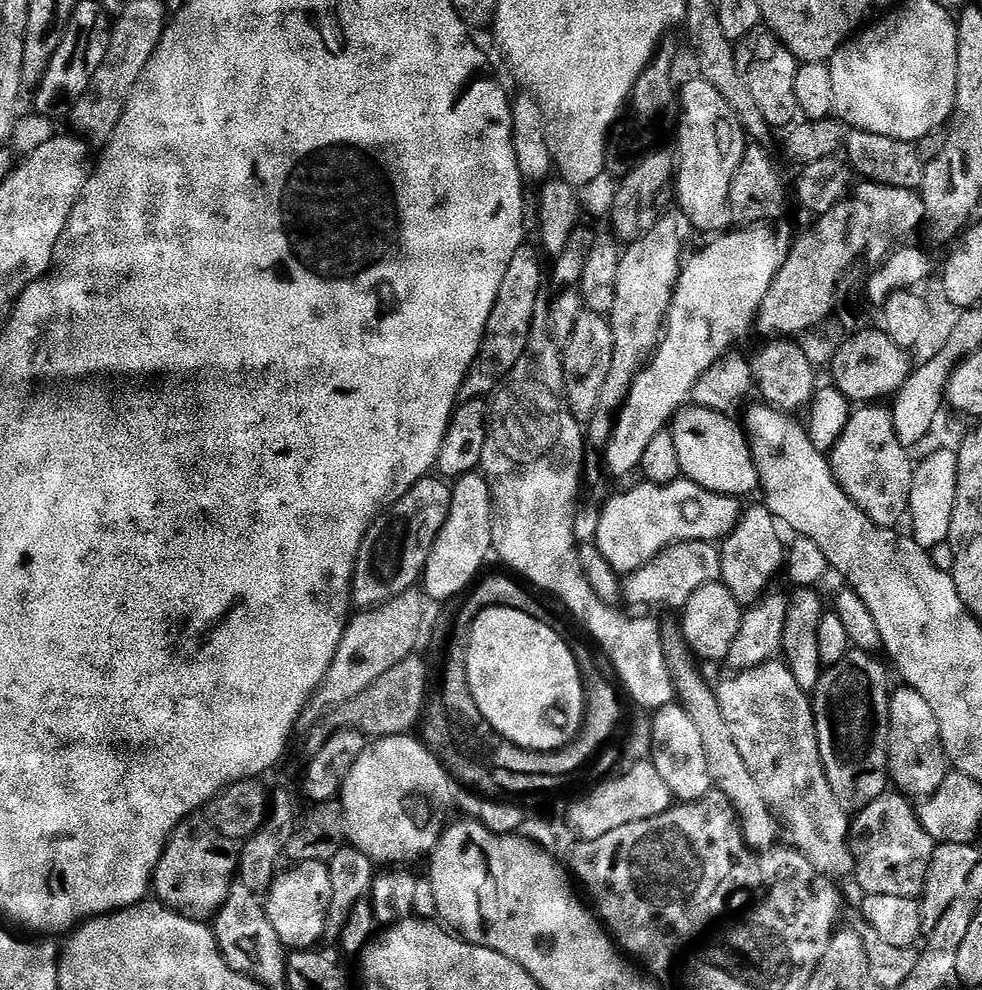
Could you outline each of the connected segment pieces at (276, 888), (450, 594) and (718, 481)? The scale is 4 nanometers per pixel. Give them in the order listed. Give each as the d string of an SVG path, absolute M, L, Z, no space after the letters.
M305 860L292 866L289 872L281 871L272 881L272 887L266 893L268 917L278 930L278 938L288 950L312 950L316 943L324 940L324 931L328 921L328 911L332 903L330 878L327 863L318 860Z
M468 473L459 477L451 489L451 512L435 540L422 577L424 594L438 604L461 595L479 577L478 572L494 548L495 505L488 480L481 473Z
M685 406L676 413L670 431L678 452L678 462L687 479L706 490L717 492L719 496L745 498L760 488L760 475L745 429L732 420L735 419L731 415L722 412Z

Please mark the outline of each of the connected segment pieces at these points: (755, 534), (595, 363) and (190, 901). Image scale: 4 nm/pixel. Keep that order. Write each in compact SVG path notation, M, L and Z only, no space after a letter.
M766 506L743 509L733 532L719 545L722 570L720 580L742 606L751 606L772 587L772 579L781 575L786 564L786 544L780 541L781 525Z
M587 310L583 311L569 335L564 357L564 389L570 406L570 414L581 422L591 421L601 411L602 386L606 386L606 374L610 374L610 362L614 362L614 334L607 319Z
M215 830L184 831L177 831L173 835L156 867L154 896L156 892L155 899L180 916L208 922L215 917L232 893L238 876L238 844Z

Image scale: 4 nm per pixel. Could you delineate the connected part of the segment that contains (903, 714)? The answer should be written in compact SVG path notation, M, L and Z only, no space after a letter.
M900 686L891 693L890 734L888 735L888 774L891 783L909 798L923 798L934 794L942 786L950 765L944 755L938 718L930 710L930 702L913 688Z

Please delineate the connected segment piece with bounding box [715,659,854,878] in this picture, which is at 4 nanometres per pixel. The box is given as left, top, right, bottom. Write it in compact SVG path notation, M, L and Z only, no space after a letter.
M777 659L727 676L715 691L719 708L729 723L730 734L751 777L766 798L766 806L785 829L788 827L792 835L791 843L804 853L819 875L851 877L854 872L854 848L850 843L850 816L838 798L834 798L834 790L830 790L830 782L826 778L822 754L818 750L816 715L809 693L804 692L795 681L787 663Z

